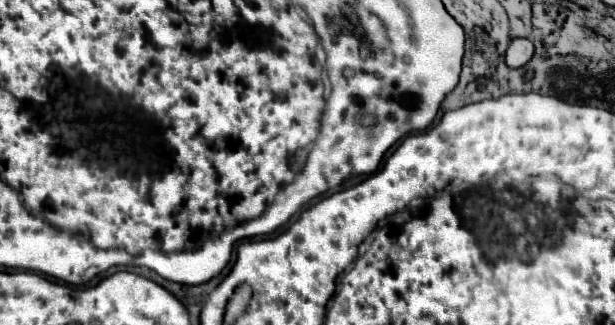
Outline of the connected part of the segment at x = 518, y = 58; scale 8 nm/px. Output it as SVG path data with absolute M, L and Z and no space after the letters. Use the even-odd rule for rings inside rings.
M513 38L509 48L507 48L505 62L511 68L521 68L531 60L533 52L535 52L535 46L533 46L533 42L529 38Z

